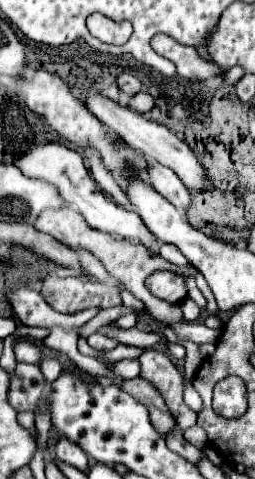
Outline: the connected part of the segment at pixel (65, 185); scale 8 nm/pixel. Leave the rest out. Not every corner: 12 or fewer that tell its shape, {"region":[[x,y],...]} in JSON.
{"region":[[37,145],[19,169],[59,189],[93,229],[137,239],[155,237],[133,211],[109,201],[77,151]]}

